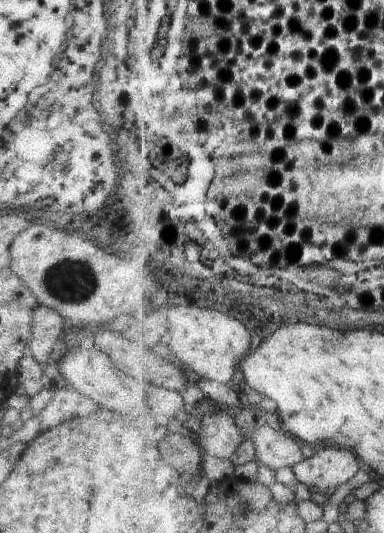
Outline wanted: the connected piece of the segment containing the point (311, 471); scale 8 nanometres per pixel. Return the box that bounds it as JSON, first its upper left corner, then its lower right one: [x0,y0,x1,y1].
[294,449,361,489]

